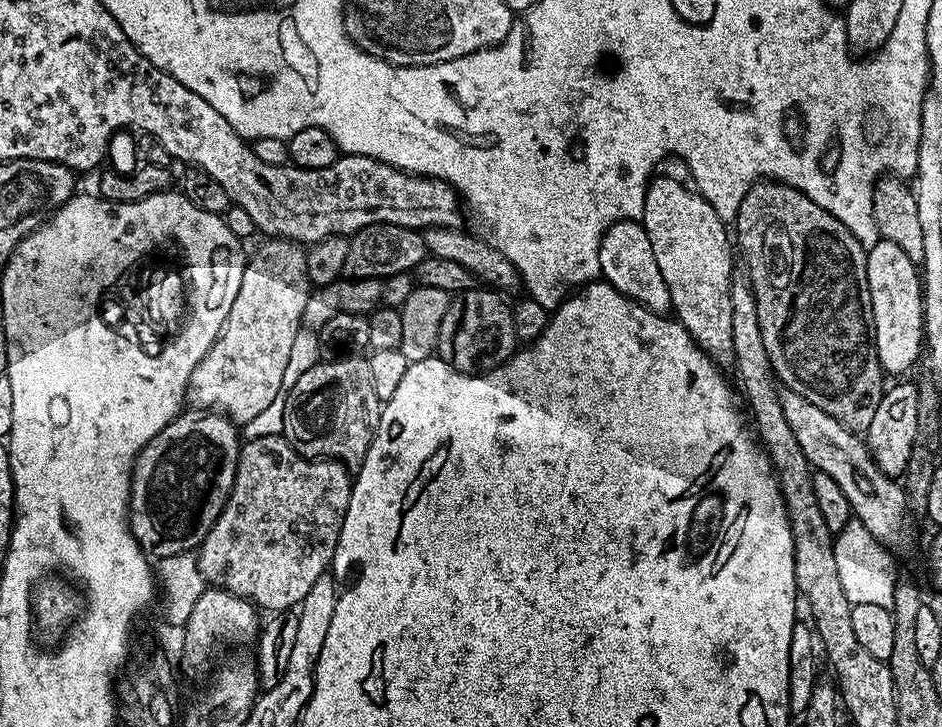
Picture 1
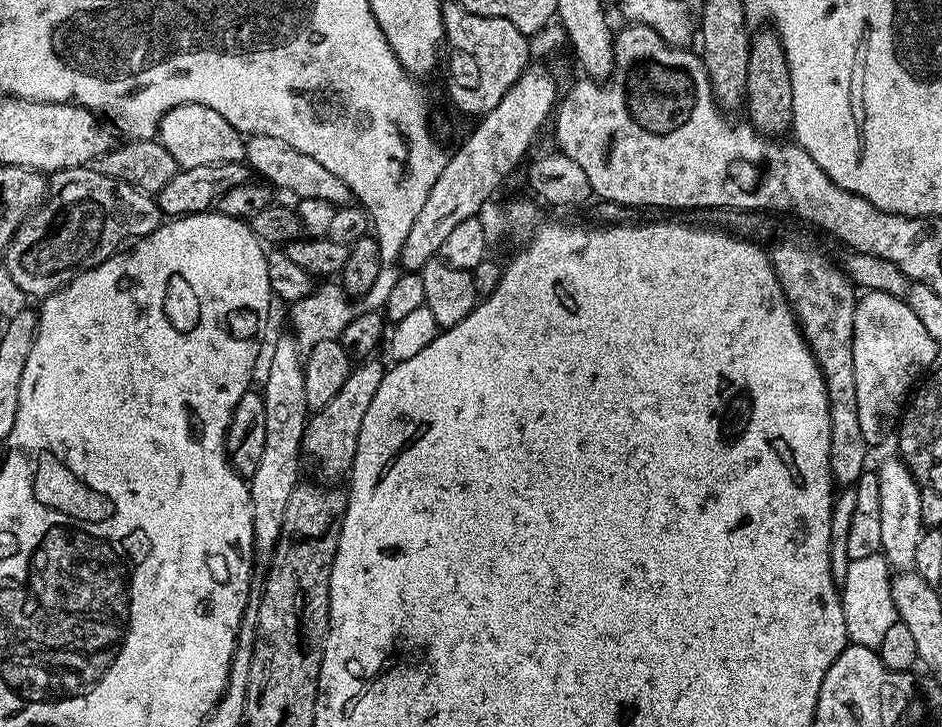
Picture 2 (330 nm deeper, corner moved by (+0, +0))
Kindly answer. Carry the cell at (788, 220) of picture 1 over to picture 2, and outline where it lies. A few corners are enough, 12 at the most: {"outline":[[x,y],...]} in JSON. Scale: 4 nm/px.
{"outline":[[771,27],[750,36],[747,123],[792,128],[790,66]]}

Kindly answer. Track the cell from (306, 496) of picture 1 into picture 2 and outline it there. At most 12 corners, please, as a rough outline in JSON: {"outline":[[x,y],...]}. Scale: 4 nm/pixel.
{"outline":[[357,363],[311,413],[302,452],[325,481],[351,473],[385,365]]}

